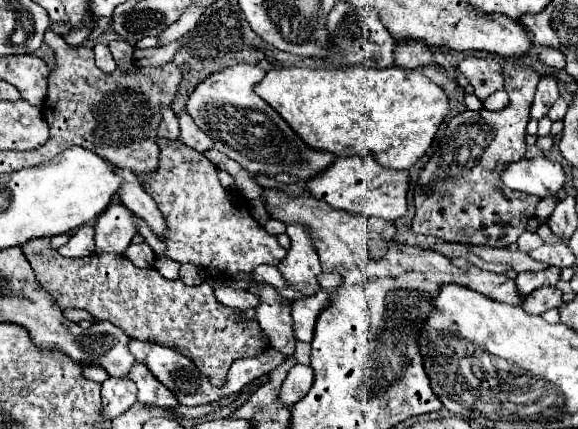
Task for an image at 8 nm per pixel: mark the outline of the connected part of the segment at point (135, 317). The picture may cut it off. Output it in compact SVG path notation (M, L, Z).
M47 237L27 241L21 249L39 285L57 299L63 311L85 309L99 321L111 321L131 339L171 347L189 357L217 387L225 383L227 371L235 359L263 353L263 331L257 321L235 319L233 309L217 303L209 283L191 287L181 279L167 281L157 269L139 269L125 255L95 253L83 259L65 259L51 247L51 239Z

